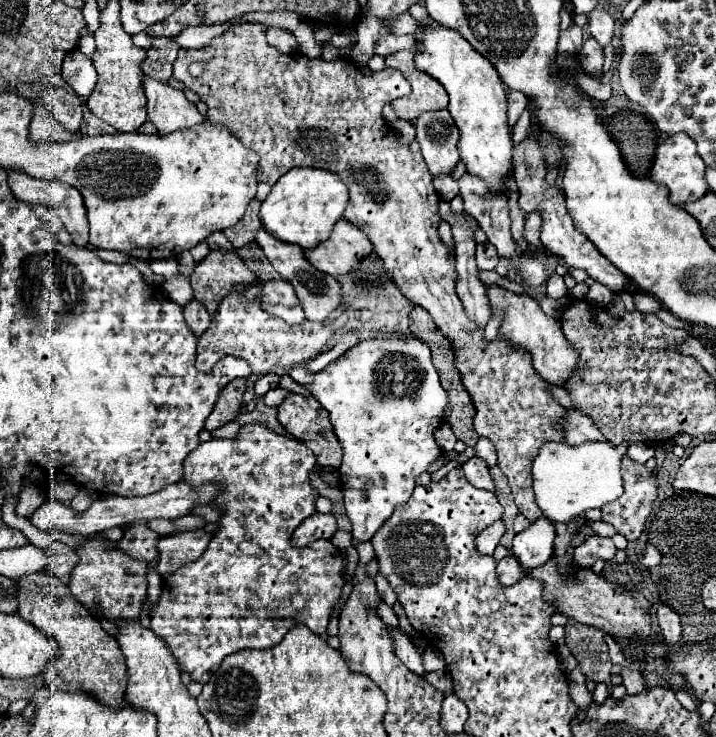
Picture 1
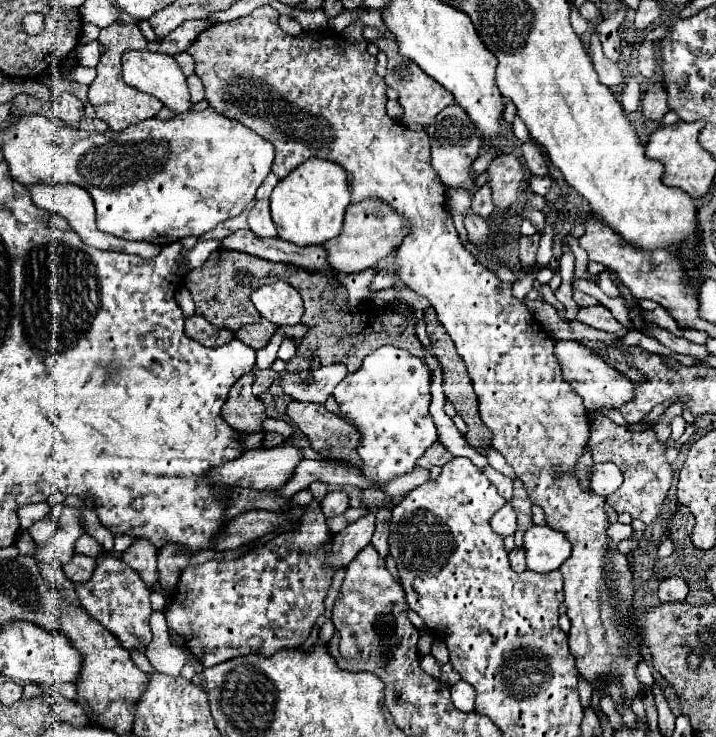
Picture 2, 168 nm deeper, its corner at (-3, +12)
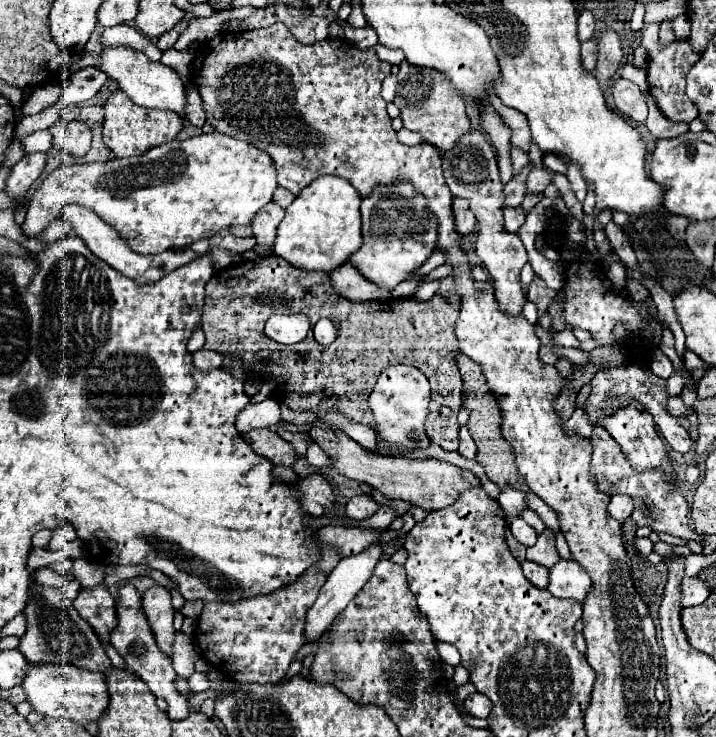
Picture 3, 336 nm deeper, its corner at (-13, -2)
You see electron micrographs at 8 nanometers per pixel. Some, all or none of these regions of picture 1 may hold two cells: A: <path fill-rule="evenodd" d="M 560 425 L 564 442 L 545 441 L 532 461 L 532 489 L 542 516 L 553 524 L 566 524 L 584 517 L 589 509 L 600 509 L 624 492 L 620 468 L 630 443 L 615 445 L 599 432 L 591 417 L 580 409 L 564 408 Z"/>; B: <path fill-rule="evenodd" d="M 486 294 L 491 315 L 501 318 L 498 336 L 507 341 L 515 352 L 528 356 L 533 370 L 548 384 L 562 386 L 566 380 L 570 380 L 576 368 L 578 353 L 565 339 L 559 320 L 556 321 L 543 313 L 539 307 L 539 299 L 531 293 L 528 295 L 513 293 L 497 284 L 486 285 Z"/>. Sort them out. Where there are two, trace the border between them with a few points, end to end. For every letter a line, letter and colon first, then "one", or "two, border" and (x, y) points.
A: two, border (605, 440), (589, 439), (579, 443), (565, 441)
B: one

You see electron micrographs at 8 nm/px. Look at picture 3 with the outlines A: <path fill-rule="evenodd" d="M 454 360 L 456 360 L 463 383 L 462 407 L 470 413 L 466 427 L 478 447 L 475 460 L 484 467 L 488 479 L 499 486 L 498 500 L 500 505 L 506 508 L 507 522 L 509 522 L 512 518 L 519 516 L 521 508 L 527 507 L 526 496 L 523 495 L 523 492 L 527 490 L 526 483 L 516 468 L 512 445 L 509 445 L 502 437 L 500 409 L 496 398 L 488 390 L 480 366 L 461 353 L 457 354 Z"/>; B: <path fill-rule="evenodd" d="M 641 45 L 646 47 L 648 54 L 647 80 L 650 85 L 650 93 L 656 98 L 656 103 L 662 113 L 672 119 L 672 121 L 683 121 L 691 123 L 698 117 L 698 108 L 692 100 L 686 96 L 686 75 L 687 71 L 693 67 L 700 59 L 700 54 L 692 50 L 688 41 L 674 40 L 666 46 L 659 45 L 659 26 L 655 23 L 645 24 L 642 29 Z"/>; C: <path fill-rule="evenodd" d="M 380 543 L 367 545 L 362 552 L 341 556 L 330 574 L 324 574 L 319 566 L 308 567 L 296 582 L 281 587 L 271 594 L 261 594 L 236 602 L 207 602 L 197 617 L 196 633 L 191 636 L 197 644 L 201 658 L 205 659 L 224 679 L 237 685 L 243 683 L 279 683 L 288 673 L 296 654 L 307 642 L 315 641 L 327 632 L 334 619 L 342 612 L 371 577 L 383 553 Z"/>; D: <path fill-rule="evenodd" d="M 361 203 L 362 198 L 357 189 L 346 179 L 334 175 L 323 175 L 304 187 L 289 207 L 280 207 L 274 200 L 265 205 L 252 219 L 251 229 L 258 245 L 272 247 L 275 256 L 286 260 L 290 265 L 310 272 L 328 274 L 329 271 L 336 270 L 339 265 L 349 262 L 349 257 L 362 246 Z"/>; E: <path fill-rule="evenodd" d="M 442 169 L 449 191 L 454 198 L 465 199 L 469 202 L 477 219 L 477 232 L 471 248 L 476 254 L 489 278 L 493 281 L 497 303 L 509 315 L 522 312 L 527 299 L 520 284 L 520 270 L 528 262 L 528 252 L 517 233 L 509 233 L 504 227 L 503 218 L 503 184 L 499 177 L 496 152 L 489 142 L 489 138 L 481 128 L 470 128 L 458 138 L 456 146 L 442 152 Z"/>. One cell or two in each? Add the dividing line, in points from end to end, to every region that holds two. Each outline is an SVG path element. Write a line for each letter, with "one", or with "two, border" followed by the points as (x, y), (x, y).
A: two, border (499, 487), (504, 484), (511, 484), (523, 491)
B: one
C: two, border (327, 574), (315, 601), (306, 613), (304, 634), (307, 641)
D: two, border (285, 208), (284, 216), (276, 228), (273, 248)
E: one

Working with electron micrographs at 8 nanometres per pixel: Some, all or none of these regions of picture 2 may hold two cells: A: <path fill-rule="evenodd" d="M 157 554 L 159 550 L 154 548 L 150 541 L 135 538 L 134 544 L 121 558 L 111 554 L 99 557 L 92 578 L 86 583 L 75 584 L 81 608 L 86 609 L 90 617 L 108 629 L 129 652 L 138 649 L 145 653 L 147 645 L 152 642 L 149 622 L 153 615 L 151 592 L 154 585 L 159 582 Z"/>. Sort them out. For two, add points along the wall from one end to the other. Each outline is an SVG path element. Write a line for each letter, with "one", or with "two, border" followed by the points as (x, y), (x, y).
A: two, border (120, 558), (141, 578), (150, 592)

